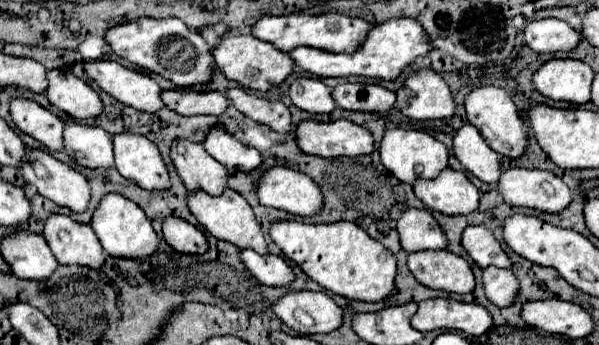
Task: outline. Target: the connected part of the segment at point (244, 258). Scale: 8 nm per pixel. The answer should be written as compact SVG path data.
M242 249L240 251L240 261L244 267L264 285L274 285L274 287L284 287L292 283L294 273L288 267L288 263L278 257L278 255L260 255L252 249Z

